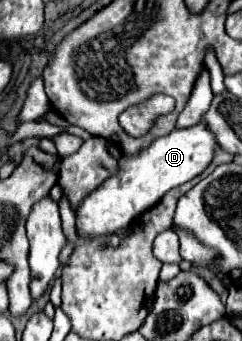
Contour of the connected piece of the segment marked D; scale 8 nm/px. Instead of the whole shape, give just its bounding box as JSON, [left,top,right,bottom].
[76,124,218,238]

